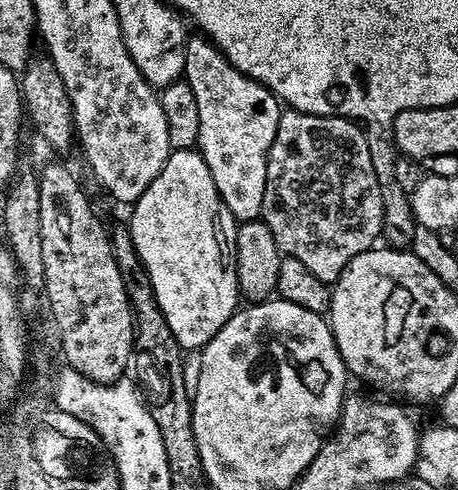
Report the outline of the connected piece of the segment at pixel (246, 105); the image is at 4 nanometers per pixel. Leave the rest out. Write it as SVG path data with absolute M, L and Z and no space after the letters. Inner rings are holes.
M204 34L190 35L185 41L185 74L183 79L191 86L191 91L195 93L195 102L199 105L199 138L197 139L197 148L202 158L207 162L207 170L211 170L211 178L215 178L215 186L219 190L219 194L223 198L223 202L227 206L227 210L231 210L231 214L238 222L258 219L263 210L263 190L267 186L267 154L271 150L271 142L275 138L275 130L279 130L279 118L283 111L283 105L280 100L274 96L271 90L267 90L258 80L247 78L247 74L243 74L235 66L231 66L231 62L226 58L212 40Z

